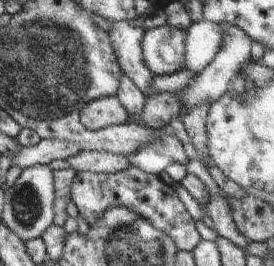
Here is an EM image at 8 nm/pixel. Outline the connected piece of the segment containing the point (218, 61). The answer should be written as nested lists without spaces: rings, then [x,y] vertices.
[[[220,23],[223,36],[220,49],[215,58],[194,78],[193,84],[178,94],[185,109],[201,104],[202,102],[216,101],[222,94],[225,94],[231,88],[230,80],[237,77],[241,71],[241,66],[245,66],[252,58],[251,46],[252,39],[237,26],[231,26],[229,23]]]

